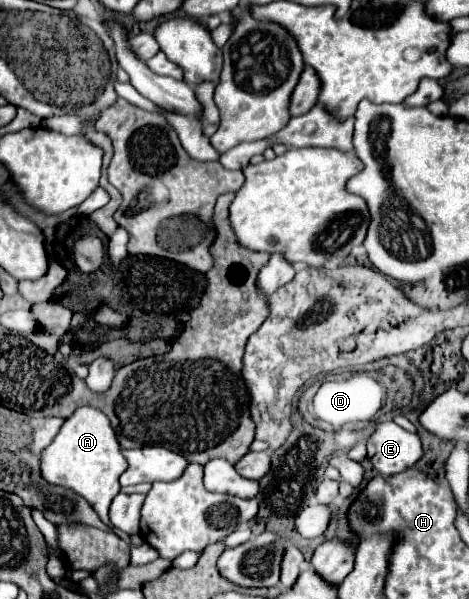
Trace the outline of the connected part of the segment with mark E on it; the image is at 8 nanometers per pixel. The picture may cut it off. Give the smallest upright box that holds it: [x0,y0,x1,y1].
[368,421,420,477]

